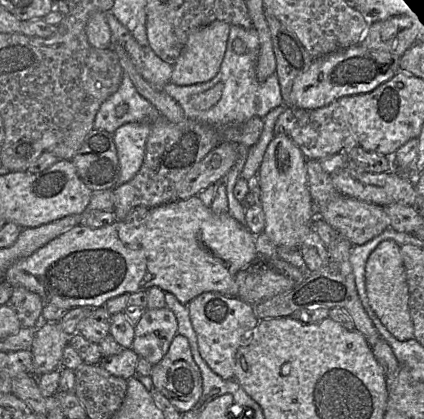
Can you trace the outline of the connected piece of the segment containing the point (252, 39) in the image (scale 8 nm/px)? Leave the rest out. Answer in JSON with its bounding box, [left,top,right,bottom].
[161,25,260,128]

